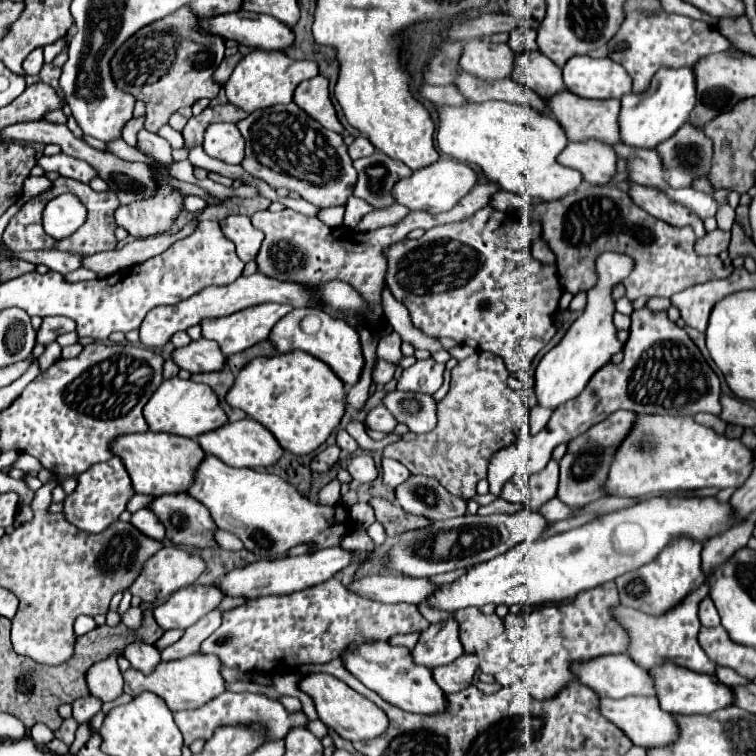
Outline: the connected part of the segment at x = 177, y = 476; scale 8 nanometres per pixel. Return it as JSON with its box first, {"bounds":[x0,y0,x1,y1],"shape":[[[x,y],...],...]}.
{"bounds":[112,431,206,497],"shape":[[[154,431],[138,435],[122,435],[116,441],[112,441],[112,451],[122,459],[132,479],[134,491],[154,497],[170,493],[186,493],[190,485],[194,485],[194,469],[198,469],[202,457],[206,457],[206,453],[194,439]]]}

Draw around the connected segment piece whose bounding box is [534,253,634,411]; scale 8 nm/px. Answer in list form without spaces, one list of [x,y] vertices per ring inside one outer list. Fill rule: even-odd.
[[[602,253],[596,259],[596,271],[598,271],[598,285],[588,291],[588,305],[584,313],[570,325],[568,333],[564,339],[550,349],[538,363],[536,367],[536,399],[538,407],[546,409],[558,409],[566,401],[578,397],[584,387],[588,385],[590,377],[606,365],[614,353],[622,349],[622,343],[616,337],[616,327],[612,323],[612,313],[614,313],[614,299],[610,297],[610,291],[616,283],[620,283],[628,273],[632,271],[632,259],[628,255],[620,253]]]

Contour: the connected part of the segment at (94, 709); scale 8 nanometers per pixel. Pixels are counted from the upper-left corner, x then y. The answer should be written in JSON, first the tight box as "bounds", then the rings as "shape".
{"bounds":[72,697,102,725],"shape":[[[84,697],[84,699],[76,699],[72,703],[72,707],[74,707],[74,719],[78,721],[78,725],[82,725],[82,723],[90,721],[90,717],[94,717],[100,711],[102,701],[98,701],[94,697]]]}

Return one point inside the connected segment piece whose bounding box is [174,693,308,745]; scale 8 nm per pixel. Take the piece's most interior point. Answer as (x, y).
(229, 708)

